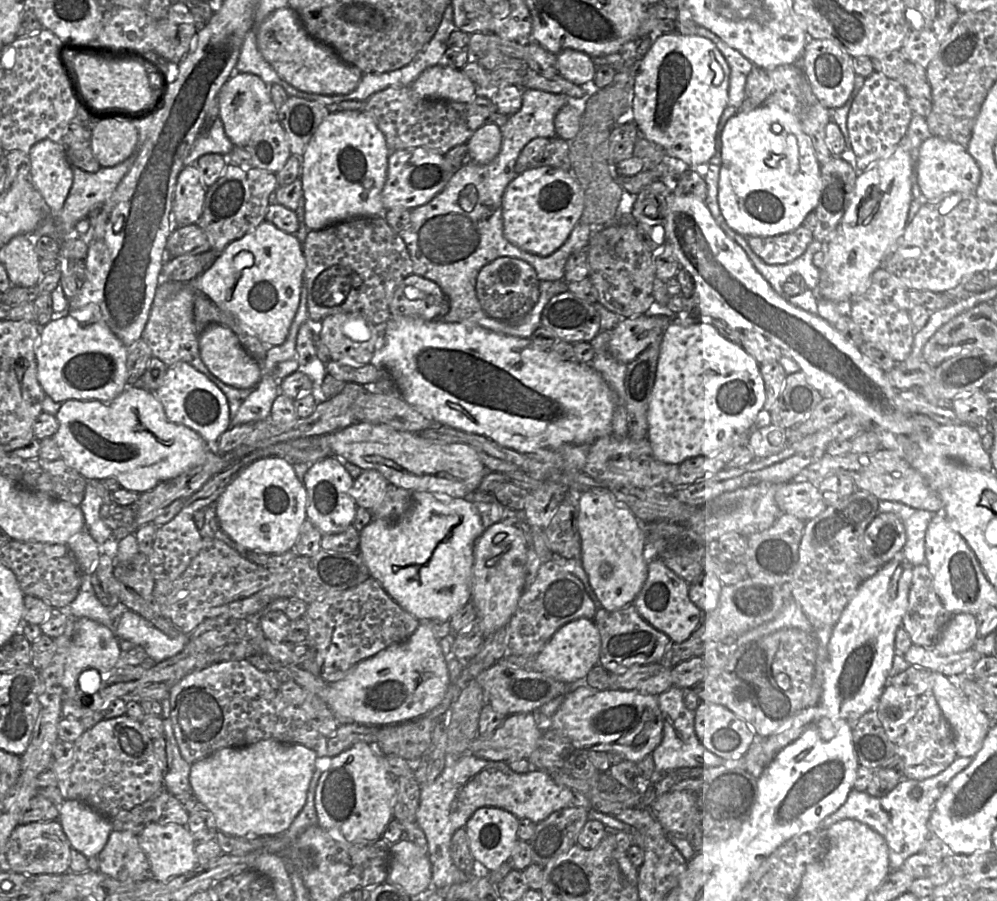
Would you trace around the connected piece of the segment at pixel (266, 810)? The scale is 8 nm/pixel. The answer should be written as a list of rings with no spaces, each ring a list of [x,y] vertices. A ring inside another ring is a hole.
[[[274,739],[243,747],[224,747],[193,763],[189,781],[198,802],[209,810],[217,830],[252,839],[283,833],[306,803],[317,754],[297,743]]]

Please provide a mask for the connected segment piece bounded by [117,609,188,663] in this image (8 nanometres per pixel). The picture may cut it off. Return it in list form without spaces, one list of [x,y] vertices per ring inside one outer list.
[[[126,610],[117,621],[117,637],[141,646],[156,663],[179,653],[188,636],[168,636],[133,610]]]

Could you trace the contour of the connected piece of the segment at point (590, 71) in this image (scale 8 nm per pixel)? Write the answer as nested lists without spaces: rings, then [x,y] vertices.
[[[571,48],[556,55],[558,74],[583,88],[593,83],[596,66],[588,54]]]

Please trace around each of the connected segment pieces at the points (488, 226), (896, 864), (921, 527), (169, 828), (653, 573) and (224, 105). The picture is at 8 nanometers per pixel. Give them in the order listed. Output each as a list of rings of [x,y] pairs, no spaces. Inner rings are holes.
[[[522,89],[522,106],[518,112],[509,116],[505,125],[500,127],[502,145],[498,155],[488,164],[479,165],[467,159],[461,168],[453,174],[444,189],[426,204],[411,209],[410,222],[399,232],[412,261],[413,274],[434,281],[450,301],[450,310],[444,317],[435,317],[435,321],[448,323],[472,323],[496,333],[519,338],[531,338],[541,326],[542,311],[556,295],[568,291],[565,284],[565,265],[569,256],[579,250],[586,250],[594,228],[586,223],[576,224],[566,241],[549,256],[539,256],[526,252],[508,241],[504,236],[502,217],[502,198],[508,184],[515,178],[515,164],[519,154],[527,143],[535,138],[556,137],[554,119],[558,111],[569,103],[566,94],[555,94],[537,89]],[[499,257],[513,257],[529,263],[540,280],[539,298],[535,306],[521,319],[499,320],[488,316],[482,309],[476,295],[476,279],[486,264]]]
[[[958,757],[945,770],[924,780],[906,779],[901,774],[901,781],[883,797],[873,797],[866,791],[852,789],[845,803],[827,816],[822,825],[828,828],[844,819],[854,819],[866,824],[885,839],[889,849],[890,869],[899,869],[908,857],[922,851],[924,841],[930,832],[929,818],[933,806],[952,778],[970,765],[972,760],[973,757]]]
[[[879,500],[878,512],[894,513],[902,521],[906,531],[906,543],[901,550],[902,557],[913,566],[925,564],[925,535],[934,513],[886,500]]]
[[[151,822],[138,835],[138,842],[157,880],[169,881],[198,865],[196,841],[185,825]]]
[[[654,558],[648,561],[647,579],[631,604],[651,626],[666,634],[672,643],[682,643],[695,632],[701,623],[701,616],[706,614],[690,600],[689,585],[660,558]]]
[[[235,72],[222,86],[218,95],[219,118],[234,146],[245,147],[251,138],[277,119],[277,109],[271,99],[270,85],[250,73]]]

